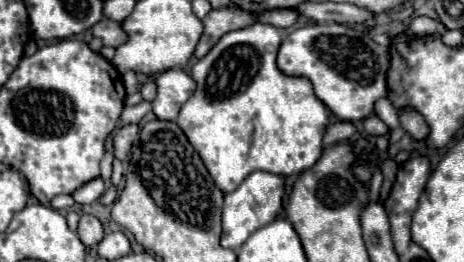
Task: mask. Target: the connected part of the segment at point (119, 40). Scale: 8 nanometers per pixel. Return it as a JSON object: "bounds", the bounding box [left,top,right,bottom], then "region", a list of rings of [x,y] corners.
{"bounds":[91,18,127,46],"region":[[[103,18],[99,20],[93,28],[91,28],[93,36],[99,38],[103,42],[103,46],[121,46],[125,40],[127,40],[127,34],[123,32],[123,28],[119,26],[119,22],[115,20],[109,20],[109,18]]]}

